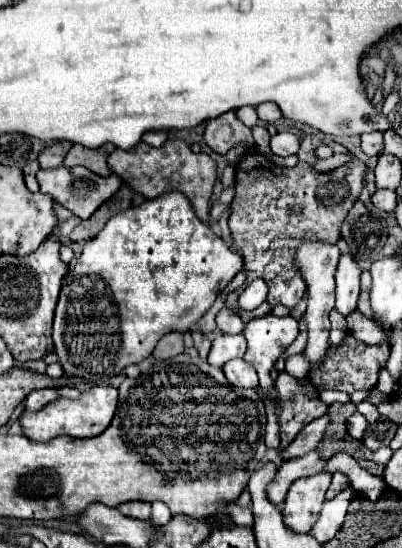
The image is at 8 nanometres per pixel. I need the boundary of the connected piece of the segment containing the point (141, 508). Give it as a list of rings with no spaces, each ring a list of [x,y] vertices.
[[[124,502],[118,506],[118,510],[124,516],[132,516],[132,518],[140,518],[140,520],[150,518],[150,504],[148,502]]]

